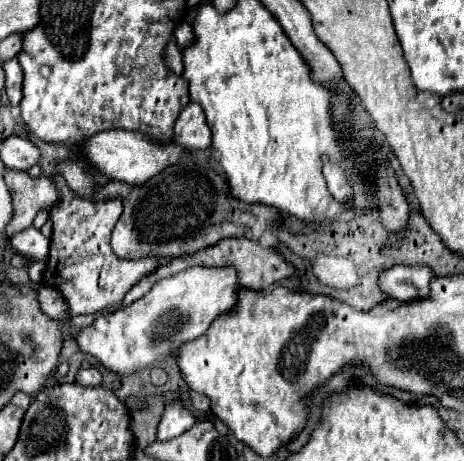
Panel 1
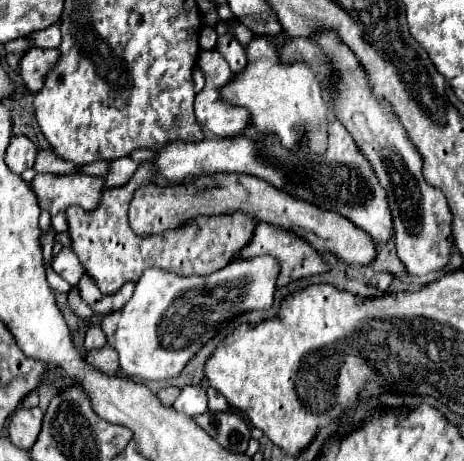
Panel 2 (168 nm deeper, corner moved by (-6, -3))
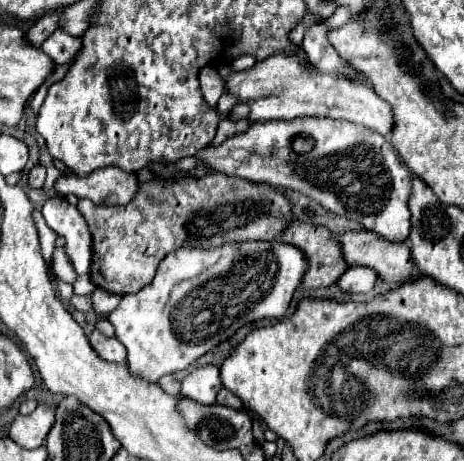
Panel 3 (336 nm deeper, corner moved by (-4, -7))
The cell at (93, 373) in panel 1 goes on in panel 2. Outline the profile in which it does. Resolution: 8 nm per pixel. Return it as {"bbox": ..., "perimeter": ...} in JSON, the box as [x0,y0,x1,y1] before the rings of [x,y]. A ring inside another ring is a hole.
{"bbox":[86,347,118,375],"perimeter":[[[100,347],[100,349],[90,349],[86,353],[86,361],[100,369],[106,375],[114,375],[118,371],[118,359],[116,359],[116,349],[112,347]]]}

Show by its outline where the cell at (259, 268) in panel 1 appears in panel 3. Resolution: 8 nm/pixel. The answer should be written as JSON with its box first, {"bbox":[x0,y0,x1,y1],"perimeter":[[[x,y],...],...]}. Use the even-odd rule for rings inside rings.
{"bbox":[280,221,346,289],"perimeter":[[[292,221],[280,235],[282,243],[294,245],[308,259],[308,269],[302,277],[302,289],[320,289],[338,281],[346,271],[338,243],[326,227]]]}

